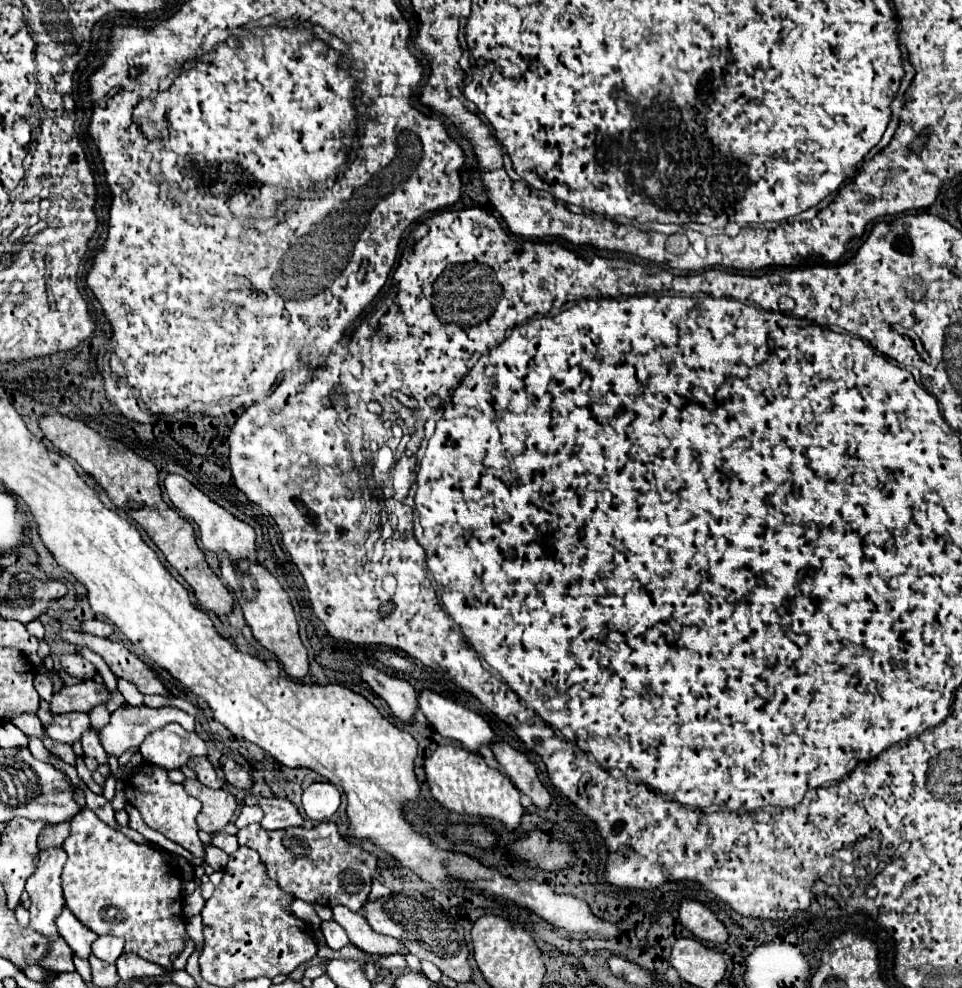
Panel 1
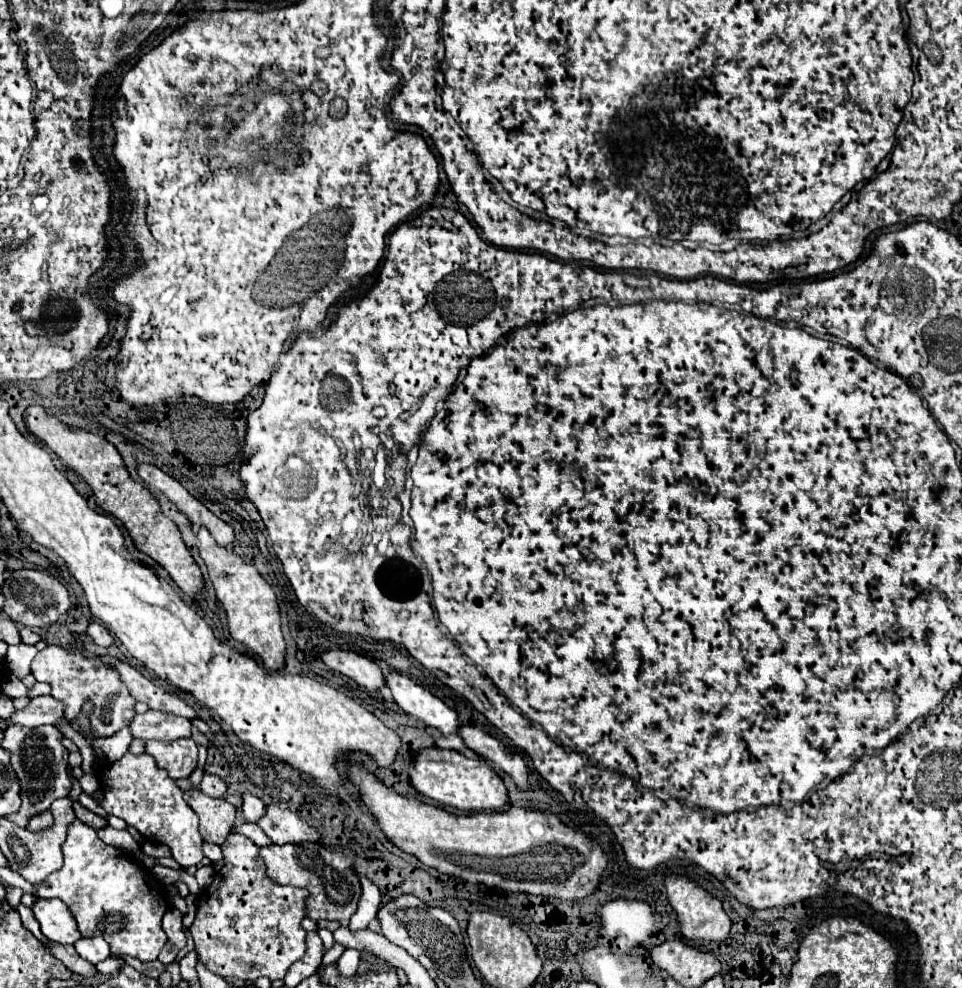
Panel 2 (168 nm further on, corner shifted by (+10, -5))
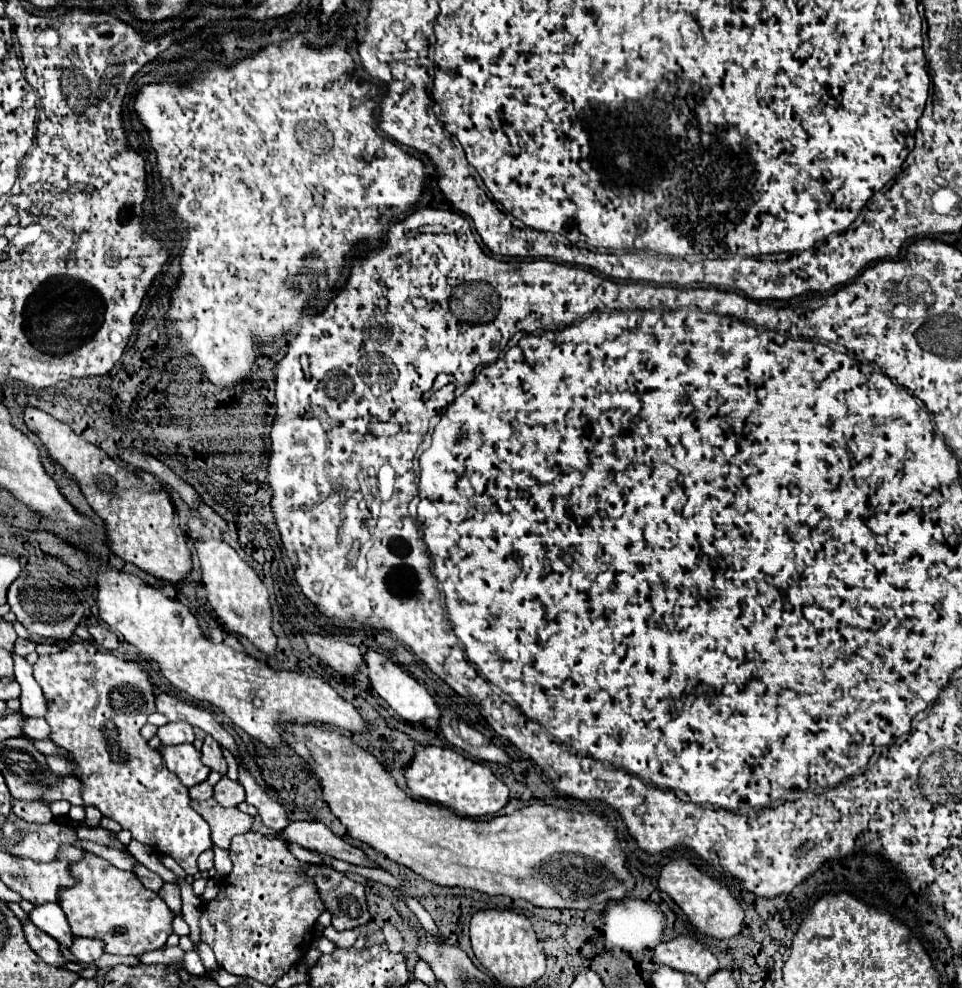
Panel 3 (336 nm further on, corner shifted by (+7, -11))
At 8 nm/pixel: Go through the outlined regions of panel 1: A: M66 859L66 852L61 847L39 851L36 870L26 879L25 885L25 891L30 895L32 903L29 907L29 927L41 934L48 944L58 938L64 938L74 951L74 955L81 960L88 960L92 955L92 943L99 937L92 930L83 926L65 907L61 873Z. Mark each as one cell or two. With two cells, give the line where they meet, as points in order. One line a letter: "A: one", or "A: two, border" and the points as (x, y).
A: two, border (65, 907), (55, 918), (57, 932), (61, 937)

